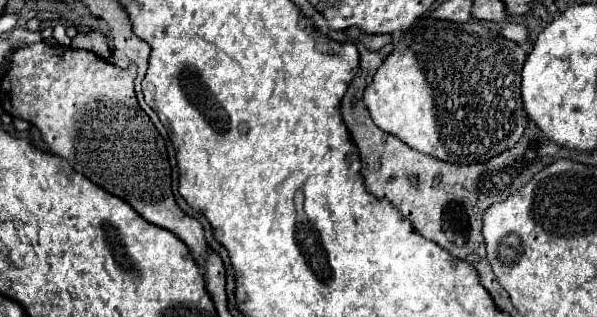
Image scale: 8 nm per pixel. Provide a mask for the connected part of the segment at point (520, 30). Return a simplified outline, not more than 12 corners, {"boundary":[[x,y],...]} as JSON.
{"boundary":[[519,23],[503,27],[503,35],[515,43],[523,43],[527,27]]}

